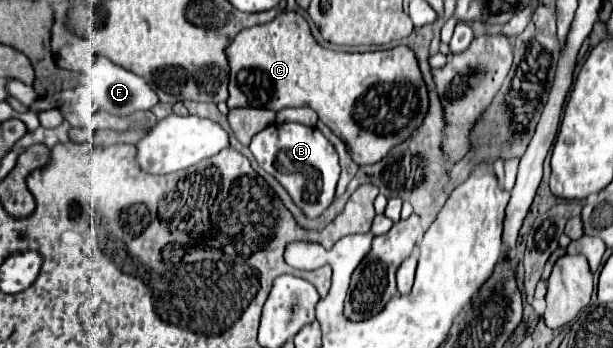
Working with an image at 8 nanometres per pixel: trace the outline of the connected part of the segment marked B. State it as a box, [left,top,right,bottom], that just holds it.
[249,122,339,218]

